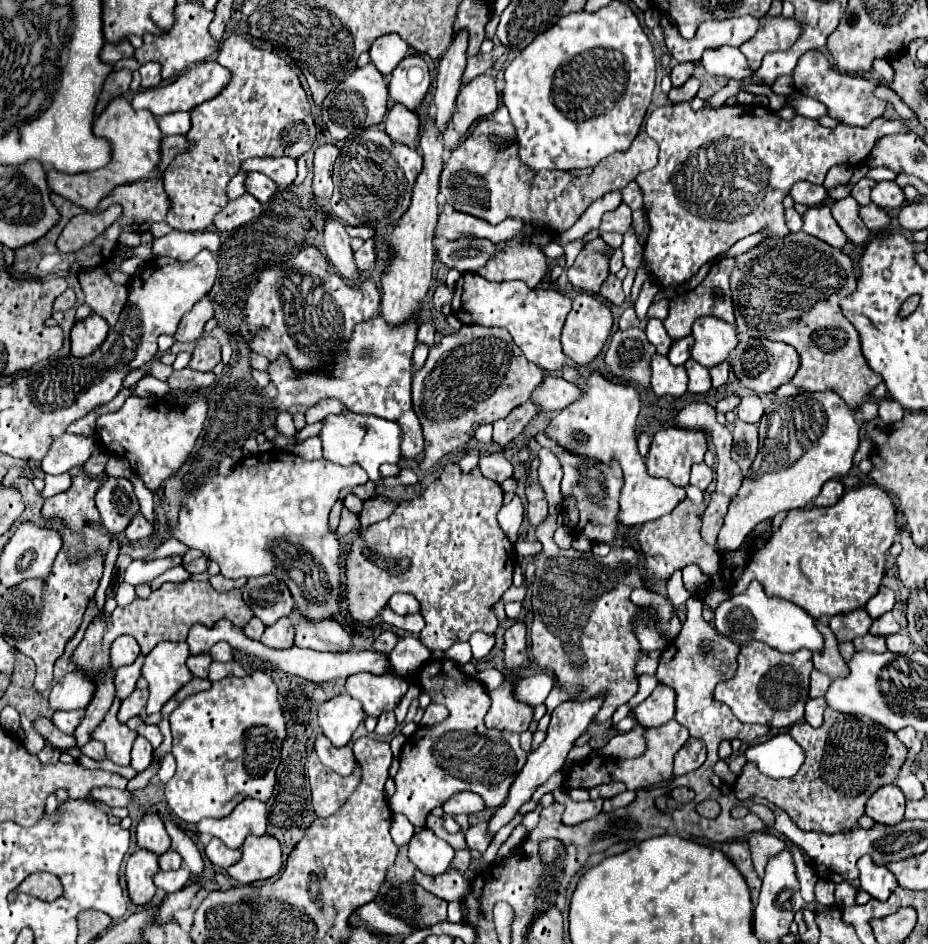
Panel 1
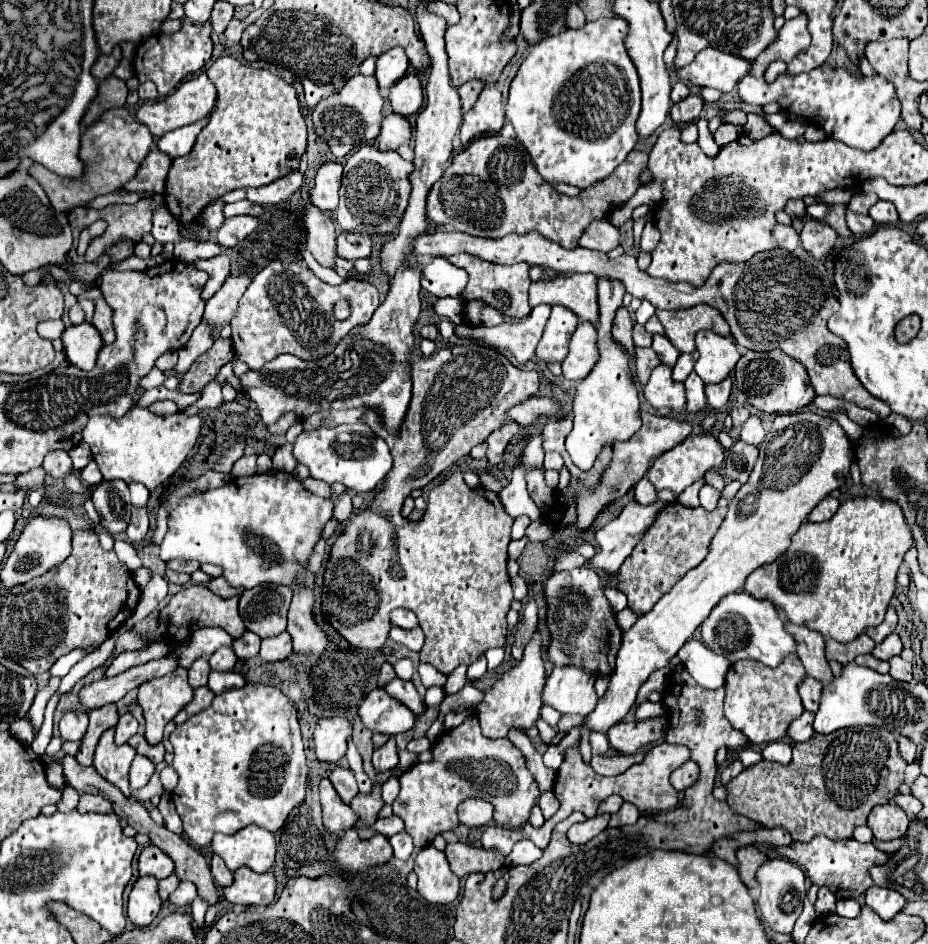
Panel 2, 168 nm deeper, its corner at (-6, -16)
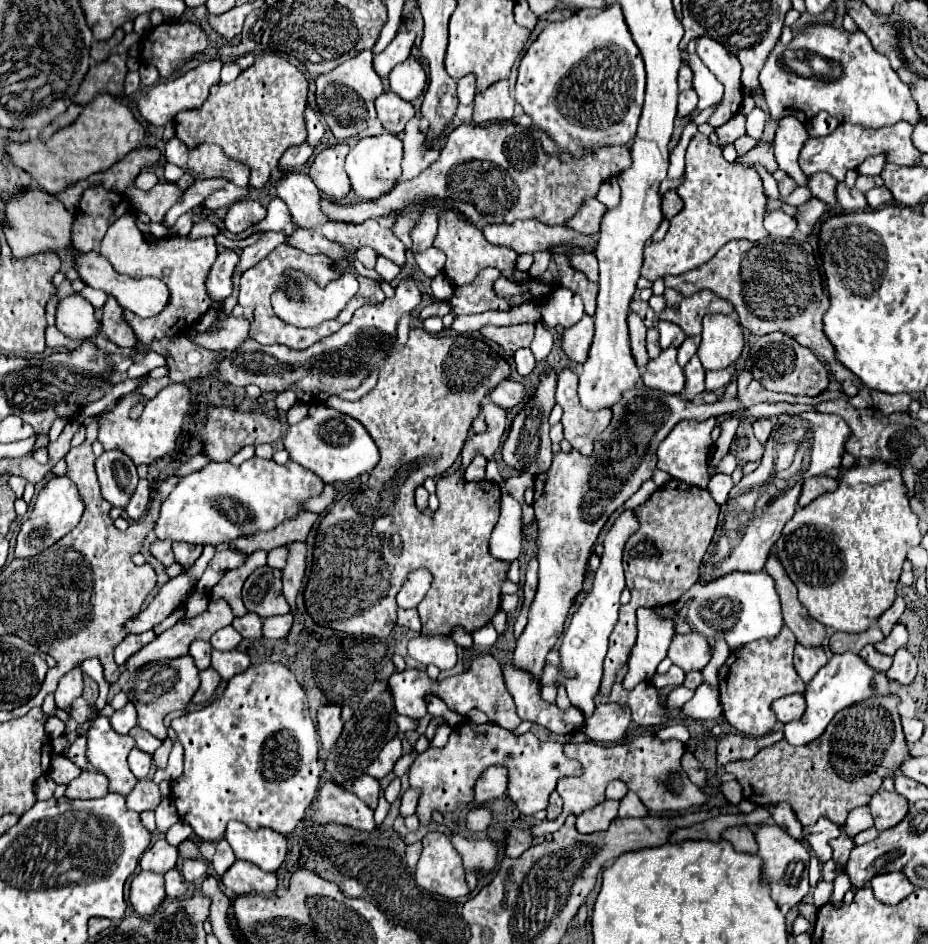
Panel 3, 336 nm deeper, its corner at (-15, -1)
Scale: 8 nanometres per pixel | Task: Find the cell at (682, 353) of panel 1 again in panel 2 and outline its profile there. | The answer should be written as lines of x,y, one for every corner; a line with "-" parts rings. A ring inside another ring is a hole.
691,352
691,354
681,354
675,368
673,368
673,378
677,382
683,382
691,372
693,372
693,364
697,360
697,352

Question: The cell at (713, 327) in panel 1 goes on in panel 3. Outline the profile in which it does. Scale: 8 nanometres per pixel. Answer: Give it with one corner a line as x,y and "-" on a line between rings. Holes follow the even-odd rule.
710,313
702,319
702,325
702,341
696,355
704,369
724,369
732,365
744,347
744,333
738,321
730,315

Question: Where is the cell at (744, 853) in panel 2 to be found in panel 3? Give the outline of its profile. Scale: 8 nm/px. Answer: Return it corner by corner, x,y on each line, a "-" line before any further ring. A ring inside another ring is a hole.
736,825
732,829
726,829
722,833
722,839
730,841
734,845
734,849
744,851
744,853
758,853
758,845
754,839
754,833
748,825

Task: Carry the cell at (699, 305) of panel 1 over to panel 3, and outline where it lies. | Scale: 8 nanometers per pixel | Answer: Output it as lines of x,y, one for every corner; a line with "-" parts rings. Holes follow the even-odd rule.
666,289
664,291
664,299
666,299
668,307
662,313
658,313
658,321
676,323
676,325
682,327
682,331
686,335
700,335
700,331
702,331
702,317
706,313
730,315
734,311
730,301
720,299
718,295
714,295
708,289
698,291
692,297
684,297
682,293
678,293
674,289
-
672,305
676,305
678,311
674,311

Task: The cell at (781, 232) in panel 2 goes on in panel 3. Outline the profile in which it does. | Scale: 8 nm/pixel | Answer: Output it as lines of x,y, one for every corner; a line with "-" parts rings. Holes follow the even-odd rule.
772,211
764,217
764,227
772,237
794,237
796,235
796,221
792,215
786,215
782,211

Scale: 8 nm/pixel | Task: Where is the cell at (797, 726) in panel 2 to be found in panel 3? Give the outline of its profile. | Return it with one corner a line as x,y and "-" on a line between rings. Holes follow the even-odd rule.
786,695
772,703
772,711
780,723
790,723
804,713
804,697
802,695

